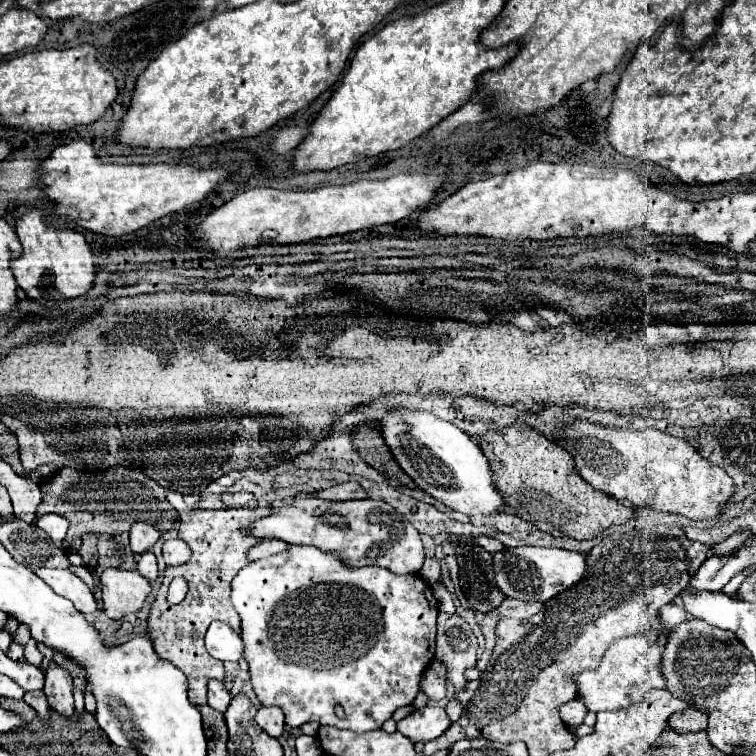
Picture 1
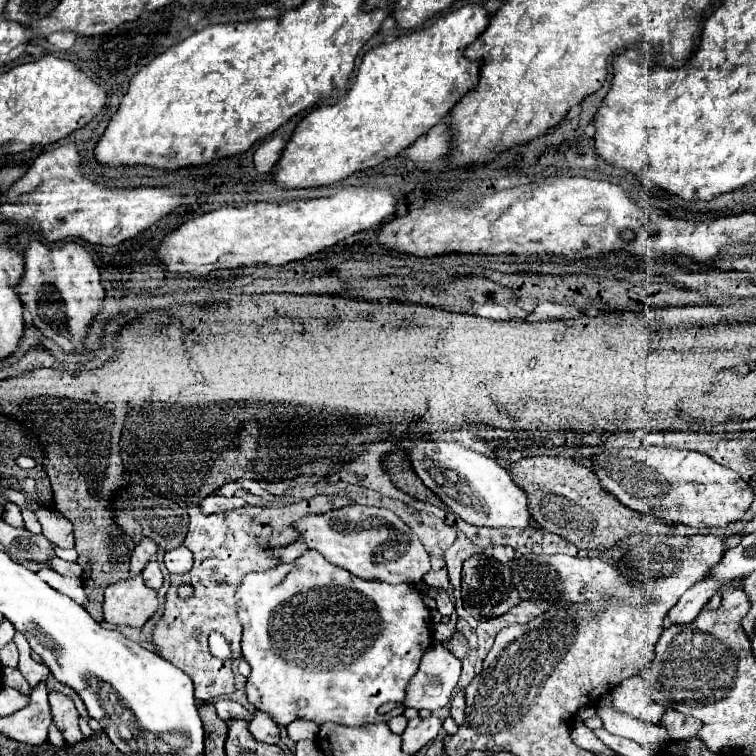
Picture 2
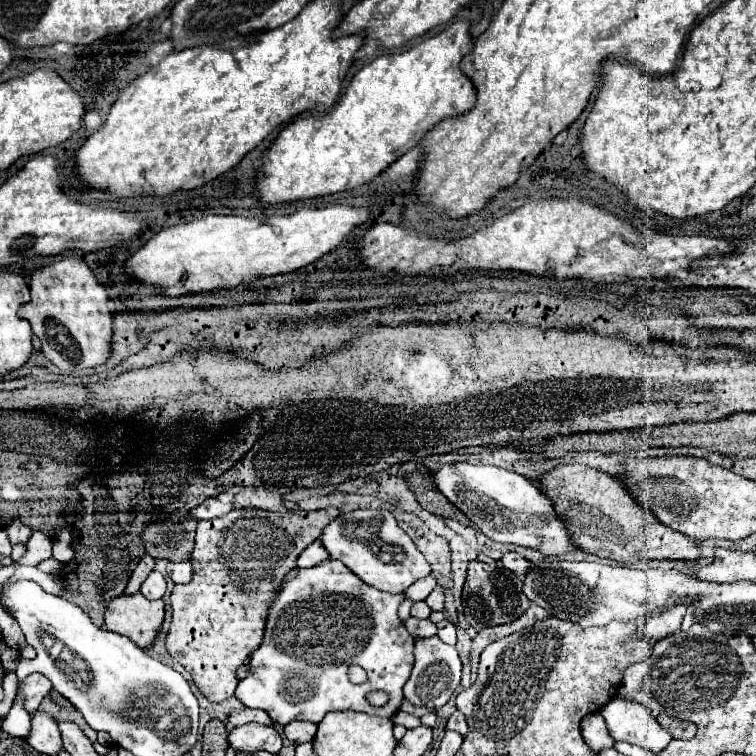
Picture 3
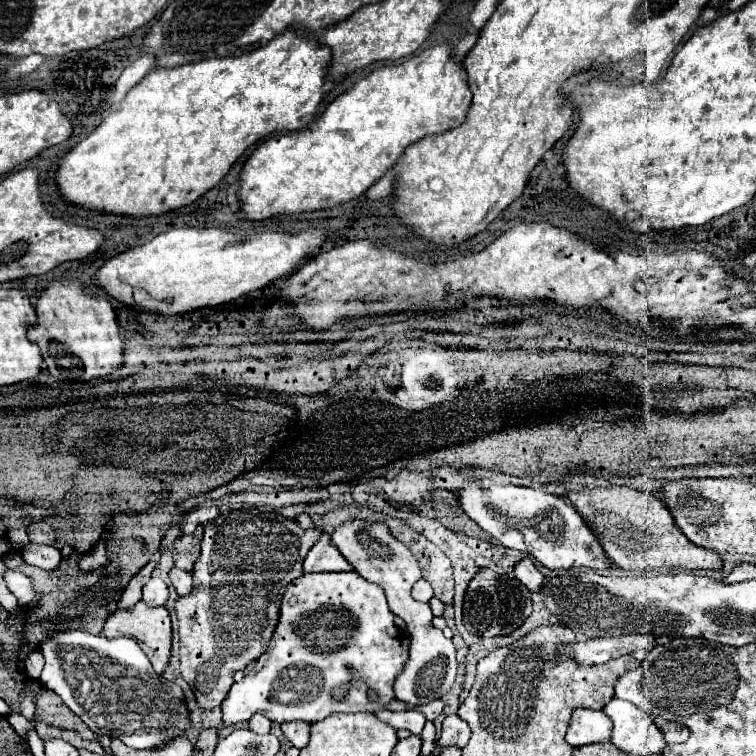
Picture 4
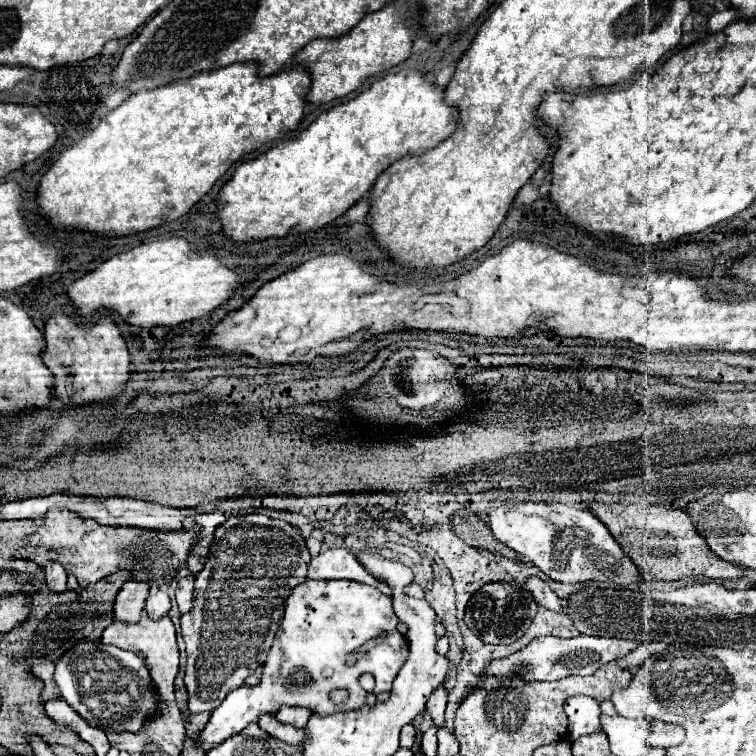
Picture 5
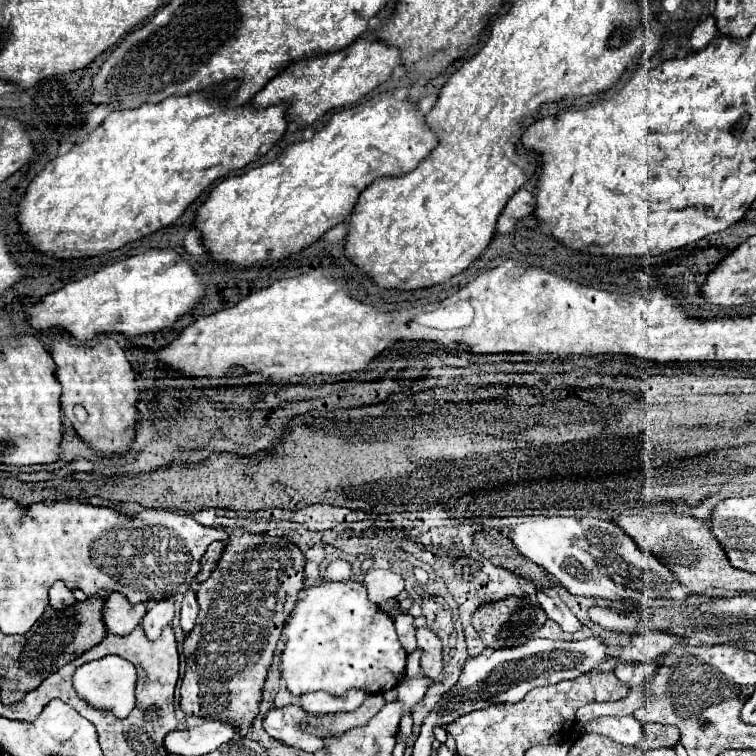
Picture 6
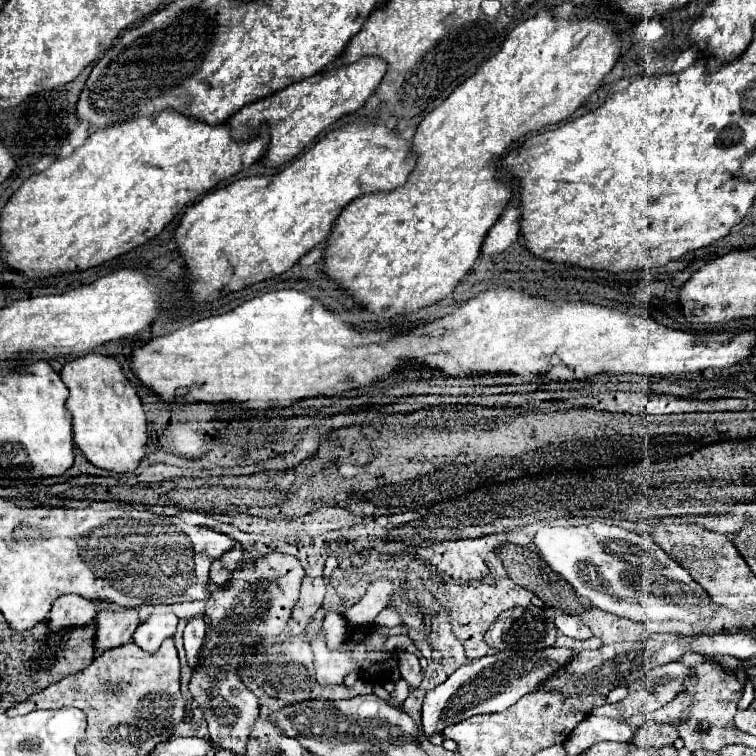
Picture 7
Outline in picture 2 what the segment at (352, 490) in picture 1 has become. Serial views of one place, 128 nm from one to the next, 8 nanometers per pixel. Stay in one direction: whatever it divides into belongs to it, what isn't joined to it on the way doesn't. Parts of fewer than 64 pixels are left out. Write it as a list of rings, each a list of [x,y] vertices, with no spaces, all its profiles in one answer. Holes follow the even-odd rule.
[[[318,494],[318,496],[312,496],[298,504],[288,504],[288,514],[282,514],[282,512],[272,514],[270,518],[266,518],[266,524],[258,524],[258,518],[256,518],[254,528],[238,528],[238,532],[230,530],[232,516],[224,516],[224,520],[222,520],[222,518],[214,518],[214,514],[212,516],[204,514],[198,504],[186,506],[190,524],[188,524],[188,534],[184,538],[184,546],[188,546],[194,554],[194,566],[186,574],[170,576],[170,588],[168,588],[166,602],[164,602],[164,614],[158,620],[158,624],[154,626],[152,644],[156,646],[158,656],[162,656],[170,664],[178,666],[192,678],[198,704],[206,704],[208,700],[212,700],[216,696],[234,692],[234,674],[232,674],[230,662],[226,664],[208,652],[208,634],[212,630],[218,630],[220,634],[224,634],[226,640],[230,642],[234,658],[240,656],[242,626],[236,616],[234,592],[236,592],[236,586],[240,584],[242,576],[248,572],[254,572],[254,570],[268,570],[268,568],[274,568],[276,564],[280,564],[276,552],[272,552],[272,550],[298,540],[296,538],[298,534],[294,534],[294,530],[290,528],[290,524],[294,520],[306,516],[308,512],[322,514],[322,512],[342,508],[348,504],[352,504],[352,500],[346,496]],[[208,518],[212,520],[210,526],[208,526]],[[218,524],[222,524],[222,526],[218,526]],[[224,526],[226,526],[226,530],[224,530]],[[180,582],[188,582],[194,586],[192,598],[180,600],[176,596],[176,588]]]

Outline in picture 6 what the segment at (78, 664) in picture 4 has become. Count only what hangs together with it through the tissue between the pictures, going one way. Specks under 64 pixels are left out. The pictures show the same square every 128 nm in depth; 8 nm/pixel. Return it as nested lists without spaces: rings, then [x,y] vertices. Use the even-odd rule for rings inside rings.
[[[104,656],[100,660],[92,660],[86,662],[82,666],[78,666],[72,674],[72,686],[76,690],[76,694],[92,704],[94,708],[112,712],[112,716],[116,718],[128,718],[132,706],[136,704],[136,680],[138,680],[138,672],[132,664],[128,664],[128,660],[120,658],[120,656]]]

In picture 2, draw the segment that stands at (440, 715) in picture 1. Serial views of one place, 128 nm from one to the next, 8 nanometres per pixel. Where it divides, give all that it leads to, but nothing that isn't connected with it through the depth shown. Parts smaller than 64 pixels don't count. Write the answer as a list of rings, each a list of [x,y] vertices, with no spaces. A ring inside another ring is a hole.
[[[436,716],[428,718],[414,718],[408,722],[404,734],[402,734],[402,748],[408,754],[416,754],[422,746],[432,742],[442,728],[442,720]]]

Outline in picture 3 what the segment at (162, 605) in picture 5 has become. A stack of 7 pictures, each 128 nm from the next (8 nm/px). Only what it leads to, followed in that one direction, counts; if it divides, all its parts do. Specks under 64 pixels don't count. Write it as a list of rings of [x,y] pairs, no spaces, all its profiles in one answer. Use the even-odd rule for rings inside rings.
[[[152,570],[152,572],[148,574],[148,578],[142,582],[140,592],[142,592],[146,598],[150,598],[150,600],[162,598],[162,594],[166,592],[166,580],[164,580],[164,576],[162,576],[158,570]]]

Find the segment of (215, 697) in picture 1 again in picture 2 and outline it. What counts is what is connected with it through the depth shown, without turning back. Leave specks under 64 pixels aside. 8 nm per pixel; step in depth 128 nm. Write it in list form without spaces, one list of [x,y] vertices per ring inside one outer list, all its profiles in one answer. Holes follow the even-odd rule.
[[[220,698],[216,700],[216,712],[222,720],[234,720],[234,718],[244,718],[244,720],[252,720],[254,718],[254,712],[248,712],[244,710],[238,702],[232,702],[228,698]]]

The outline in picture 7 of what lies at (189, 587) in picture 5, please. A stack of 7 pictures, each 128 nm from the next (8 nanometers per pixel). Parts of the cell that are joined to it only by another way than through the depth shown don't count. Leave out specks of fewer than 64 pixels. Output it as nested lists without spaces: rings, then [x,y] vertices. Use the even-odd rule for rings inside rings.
[[[202,616],[190,618],[186,628],[184,628],[184,648],[186,648],[186,656],[188,656],[190,668],[196,668],[196,664],[198,664],[198,652],[202,648],[204,634],[206,634],[204,618]]]

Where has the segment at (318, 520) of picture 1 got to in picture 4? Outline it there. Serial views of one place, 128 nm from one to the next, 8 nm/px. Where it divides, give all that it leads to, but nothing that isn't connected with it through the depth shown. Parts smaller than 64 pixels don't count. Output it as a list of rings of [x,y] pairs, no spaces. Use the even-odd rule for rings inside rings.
[[[348,520],[332,532],[332,544],[336,546],[336,550],[340,550],[340,554],[348,560],[348,564],[352,564],[352,568],[360,576],[364,576],[368,582],[378,584],[386,592],[390,610],[406,622],[406,630],[410,634],[410,658],[406,662],[404,672],[396,678],[396,698],[404,700],[410,706],[428,704],[432,700],[442,698],[454,686],[456,680],[456,650],[452,640],[448,640],[442,634],[442,630],[432,626],[434,614],[430,606],[416,602],[410,596],[412,586],[422,578],[422,566],[418,564],[416,556],[404,542],[394,538],[390,526],[380,520]]]

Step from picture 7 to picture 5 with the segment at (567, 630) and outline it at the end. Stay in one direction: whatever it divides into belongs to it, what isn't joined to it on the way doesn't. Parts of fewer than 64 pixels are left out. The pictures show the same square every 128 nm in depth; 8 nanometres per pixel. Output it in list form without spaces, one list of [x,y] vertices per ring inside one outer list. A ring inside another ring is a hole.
[[[528,576],[524,586],[532,592],[534,600],[536,600],[540,606],[546,606],[546,608],[550,608],[550,610],[554,610],[554,612],[564,612],[564,602],[552,592],[550,586],[548,586],[544,580],[540,580],[538,576]]]

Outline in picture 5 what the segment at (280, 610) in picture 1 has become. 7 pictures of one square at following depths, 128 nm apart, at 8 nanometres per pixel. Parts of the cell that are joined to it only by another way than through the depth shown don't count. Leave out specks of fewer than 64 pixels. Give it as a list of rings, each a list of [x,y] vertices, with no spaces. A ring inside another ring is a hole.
[[[310,578],[304,584],[298,584],[286,600],[284,618],[282,618],[282,624],[276,632],[276,640],[272,644],[268,660],[262,666],[260,682],[254,684],[254,686],[244,684],[244,686],[232,690],[224,698],[224,702],[212,712],[210,722],[206,724],[206,728],[202,730],[202,734],[198,738],[198,744],[202,744],[204,748],[216,746],[222,740],[242,732],[258,716],[276,714],[282,706],[304,706],[312,714],[318,714],[318,716],[330,716],[330,714],[336,714],[336,712],[358,710],[366,704],[366,698],[368,698],[368,692],[364,688],[360,688],[360,684],[358,684],[358,678],[360,678],[362,672],[370,672],[376,678],[374,694],[390,692],[392,680],[396,678],[404,660],[408,658],[408,640],[396,630],[396,624],[398,624],[398,618],[392,610],[390,596],[380,592],[376,586],[368,586],[368,584],[352,582],[352,580],[310,580]],[[382,632],[388,634],[384,640],[380,640],[374,648],[362,652],[352,666],[346,664],[346,656],[350,652],[358,650],[362,644],[366,644],[370,638],[374,638]],[[334,688],[346,688],[350,692],[350,698],[344,704],[332,704],[328,694]]]

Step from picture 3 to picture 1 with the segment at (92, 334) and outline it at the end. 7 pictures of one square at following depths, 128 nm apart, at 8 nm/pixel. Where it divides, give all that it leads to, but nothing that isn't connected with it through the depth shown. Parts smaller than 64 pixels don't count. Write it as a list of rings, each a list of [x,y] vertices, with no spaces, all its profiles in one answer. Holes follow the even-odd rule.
[[[32,208],[16,220],[16,232],[22,242],[20,258],[14,258],[10,268],[18,286],[34,300],[62,300],[86,294],[94,282],[96,264],[84,236],[76,230],[54,228],[42,208]]]

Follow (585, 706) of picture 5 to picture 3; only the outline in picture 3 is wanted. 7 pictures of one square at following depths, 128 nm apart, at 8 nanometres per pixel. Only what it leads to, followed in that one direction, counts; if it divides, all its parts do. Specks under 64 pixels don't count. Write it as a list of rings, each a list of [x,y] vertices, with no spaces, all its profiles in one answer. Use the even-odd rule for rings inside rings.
[[[594,712],[582,720],[582,738],[596,752],[602,748],[610,748],[614,744],[614,740],[610,738],[610,734],[606,730],[606,722],[598,712]]]

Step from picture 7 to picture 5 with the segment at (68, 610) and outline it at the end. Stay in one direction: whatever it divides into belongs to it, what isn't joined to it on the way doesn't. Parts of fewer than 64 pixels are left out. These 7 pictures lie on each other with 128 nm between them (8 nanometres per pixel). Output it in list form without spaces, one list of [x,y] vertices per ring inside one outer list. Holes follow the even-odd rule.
[[[48,562],[44,566],[44,570],[46,570],[46,584],[48,584],[50,590],[54,590],[54,592],[66,590],[66,570],[64,570],[64,566],[60,566],[58,562]]]

